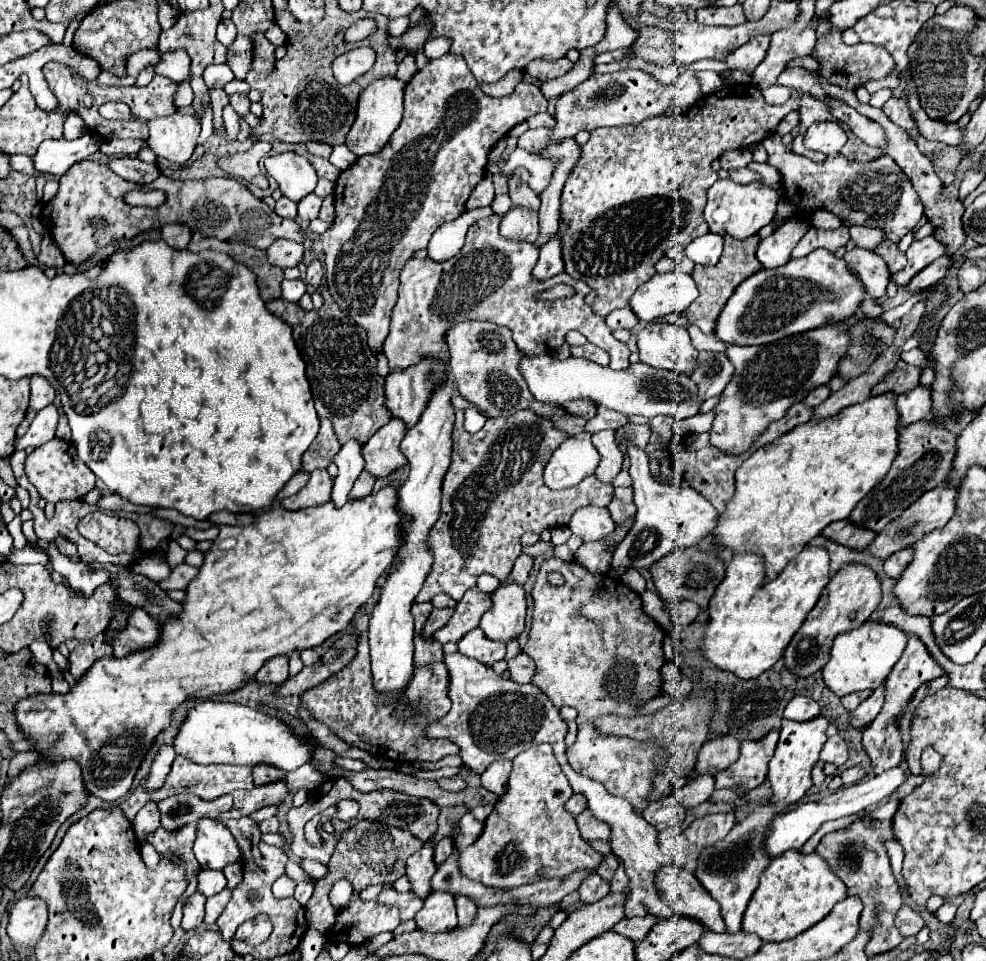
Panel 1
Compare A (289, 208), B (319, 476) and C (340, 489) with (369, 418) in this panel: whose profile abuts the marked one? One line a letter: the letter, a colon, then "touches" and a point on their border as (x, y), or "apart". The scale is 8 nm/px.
A: apart
B: apart
C: touches (352, 439)

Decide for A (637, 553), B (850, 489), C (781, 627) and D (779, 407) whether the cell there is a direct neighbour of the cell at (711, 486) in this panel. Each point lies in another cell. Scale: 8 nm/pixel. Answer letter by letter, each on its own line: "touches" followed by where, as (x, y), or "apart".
A: touches (704, 496)
B: touches (734, 487)
C: apart
D: touches (720, 449)

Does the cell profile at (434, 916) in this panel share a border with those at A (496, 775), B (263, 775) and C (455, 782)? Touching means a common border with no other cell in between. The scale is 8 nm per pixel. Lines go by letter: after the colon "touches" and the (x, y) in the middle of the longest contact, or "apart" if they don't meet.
A: apart
B: apart
C: apart

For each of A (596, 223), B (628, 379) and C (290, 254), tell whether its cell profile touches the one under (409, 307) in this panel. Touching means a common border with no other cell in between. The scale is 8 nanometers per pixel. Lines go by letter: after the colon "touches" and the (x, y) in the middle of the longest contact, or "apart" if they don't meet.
A: touches (578, 279)
B: touches (536, 355)
C: apart

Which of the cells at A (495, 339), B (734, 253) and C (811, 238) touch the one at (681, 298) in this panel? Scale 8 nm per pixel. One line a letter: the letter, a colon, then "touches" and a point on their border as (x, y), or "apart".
A: apart
B: touches (696, 297)
C: apart

